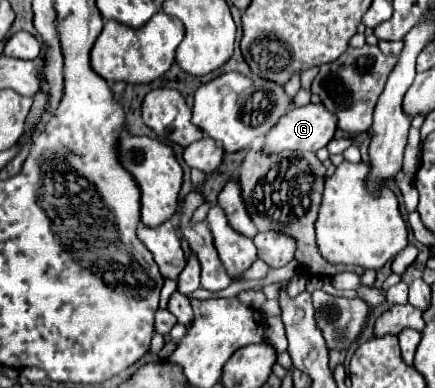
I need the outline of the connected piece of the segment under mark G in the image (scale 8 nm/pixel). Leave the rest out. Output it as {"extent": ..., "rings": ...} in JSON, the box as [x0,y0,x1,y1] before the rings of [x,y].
{"extent":[263,103,337,153],"rings":[[[321,103],[319,105],[305,105],[305,107],[295,107],[291,111],[287,111],[279,123],[265,135],[263,153],[275,153],[275,151],[319,151],[321,147],[325,147],[331,139],[333,133],[337,129],[337,119],[333,113],[329,113]]]}

